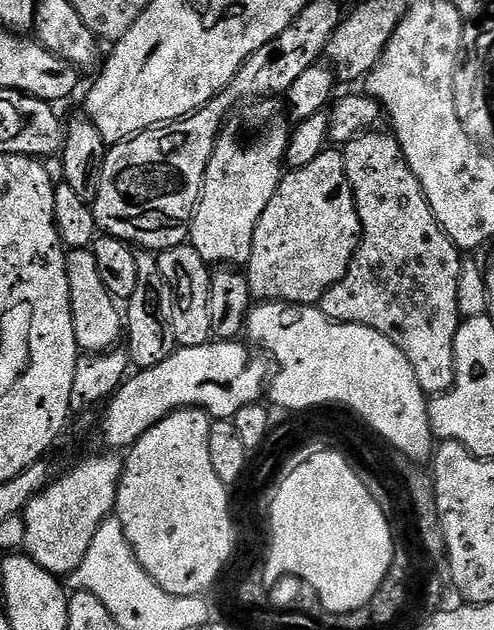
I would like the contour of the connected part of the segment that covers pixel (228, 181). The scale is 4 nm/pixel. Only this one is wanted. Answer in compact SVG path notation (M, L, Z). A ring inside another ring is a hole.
M265 97L263 99L252 99L247 103L241 104L224 122L224 126L220 128L220 134L216 140L214 147L214 155L210 155L210 163L206 167L206 175L204 176L204 186L200 192L200 203L196 206L196 213L192 216L192 231L190 234L190 244L194 247L194 251L198 251L198 255L202 255L202 259L208 262L212 267L244 267L247 266L250 259L250 251L254 247L254 231L258 227L258 219L262 219L262 211L266 211L266 203L270 203L270 199L274 199L274 191L278 191L280 179L282 176L282 166L285 164L284 156L286 155L286 147L288 140L292 138L293 126L290 122L289 114L286 112L286 105L283 100L274 97Z

